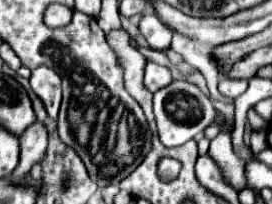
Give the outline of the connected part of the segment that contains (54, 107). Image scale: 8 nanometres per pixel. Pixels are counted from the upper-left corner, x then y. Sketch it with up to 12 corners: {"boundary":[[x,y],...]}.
{"boundary":[[46,66],[32,70],[32,90],[52,118],[62,100],[60,74]]}

